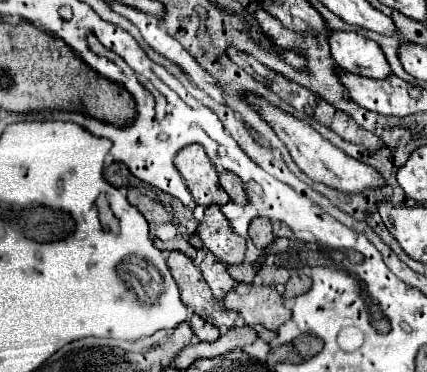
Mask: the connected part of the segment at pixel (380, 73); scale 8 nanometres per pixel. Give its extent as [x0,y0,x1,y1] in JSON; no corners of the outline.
[329,32,391,80]

